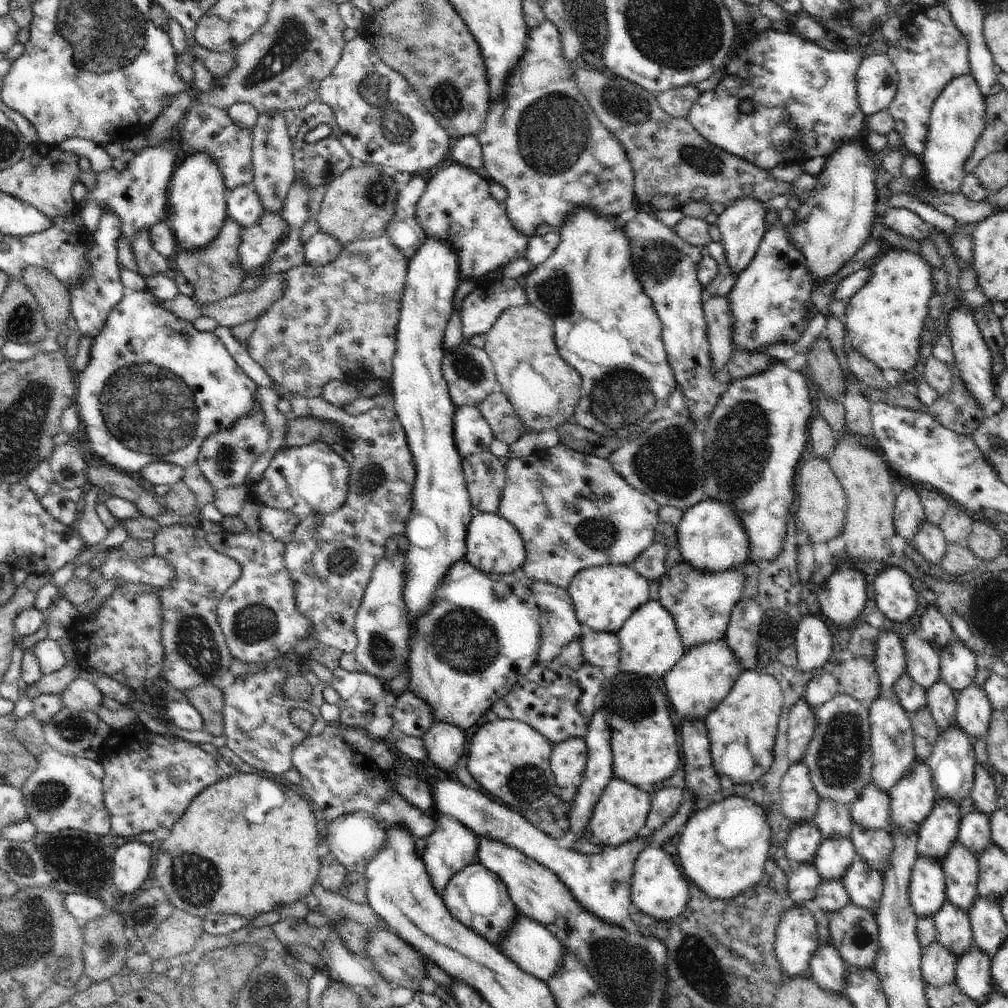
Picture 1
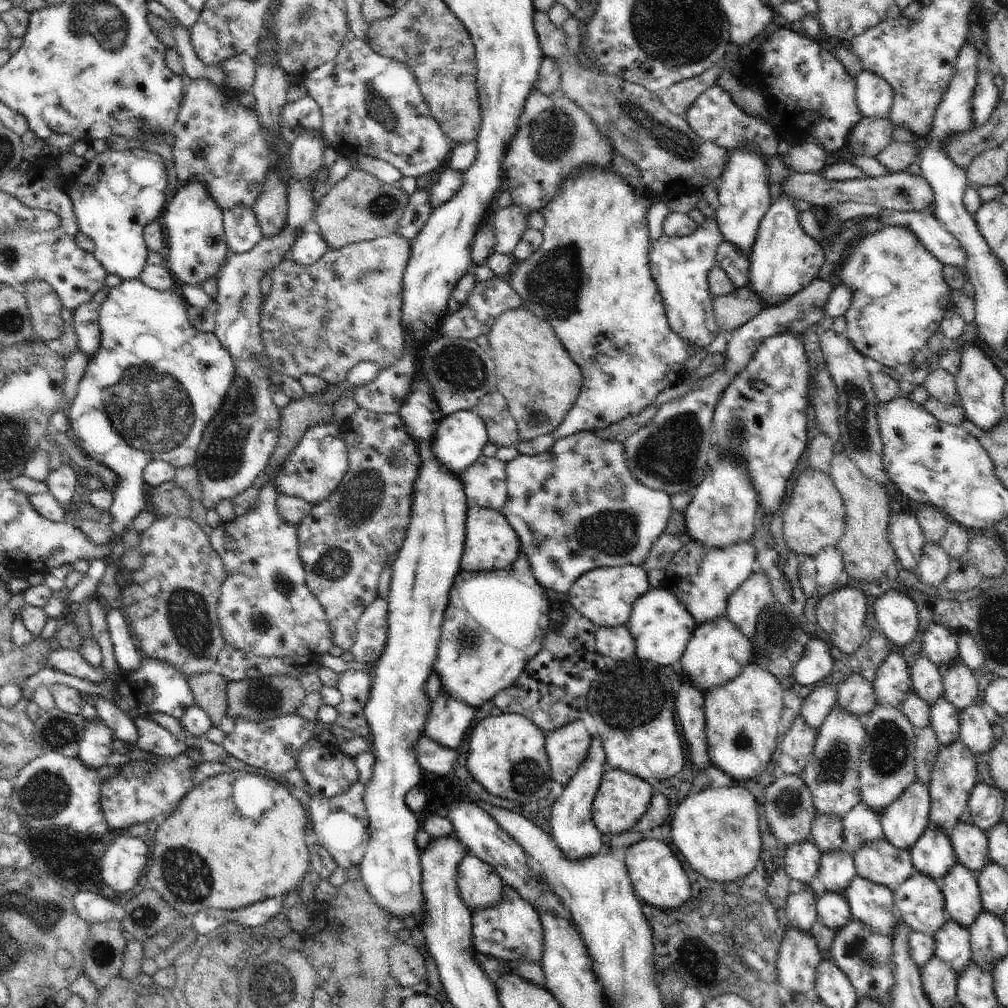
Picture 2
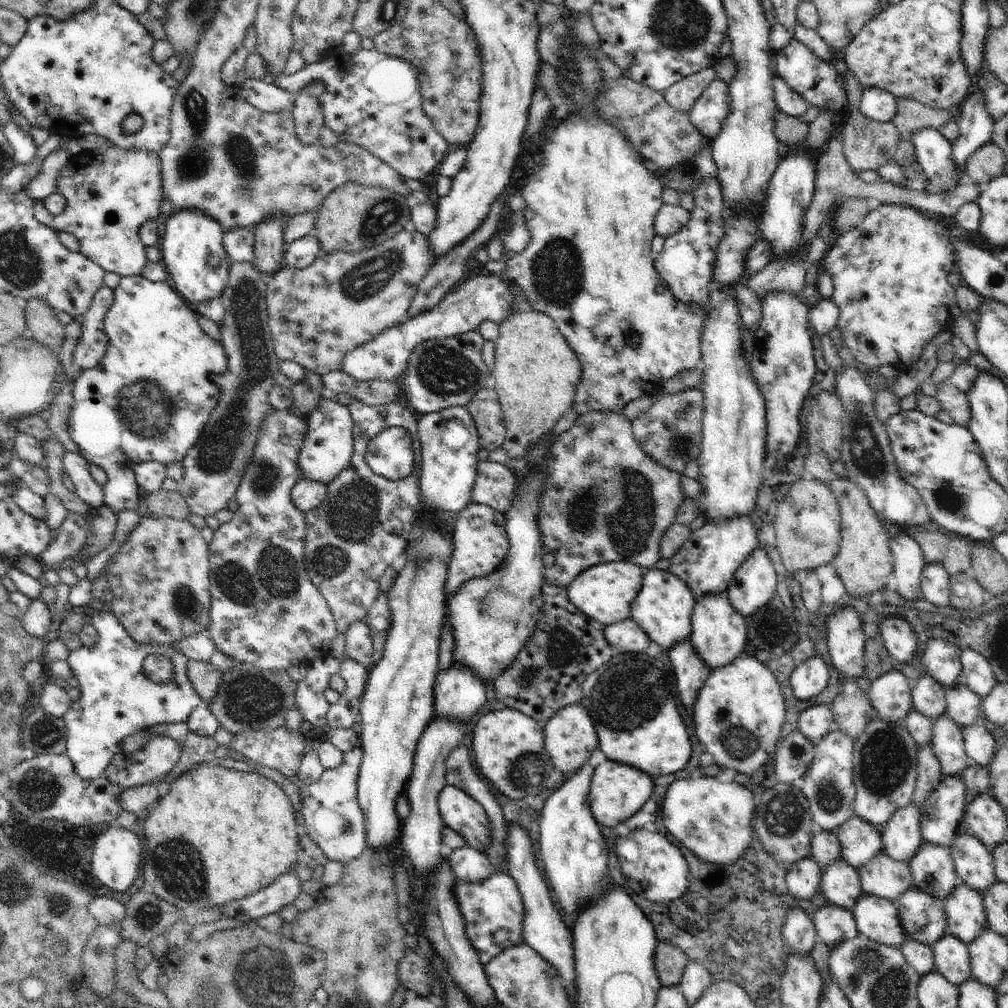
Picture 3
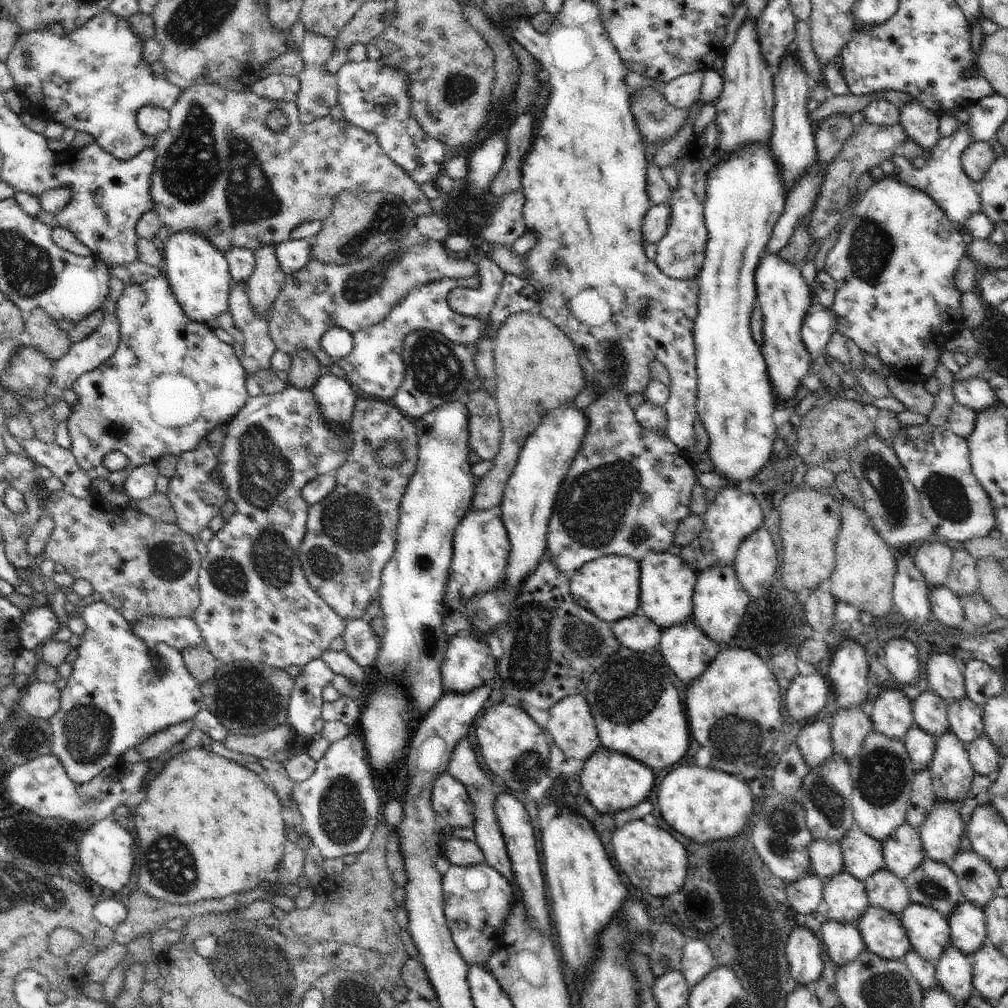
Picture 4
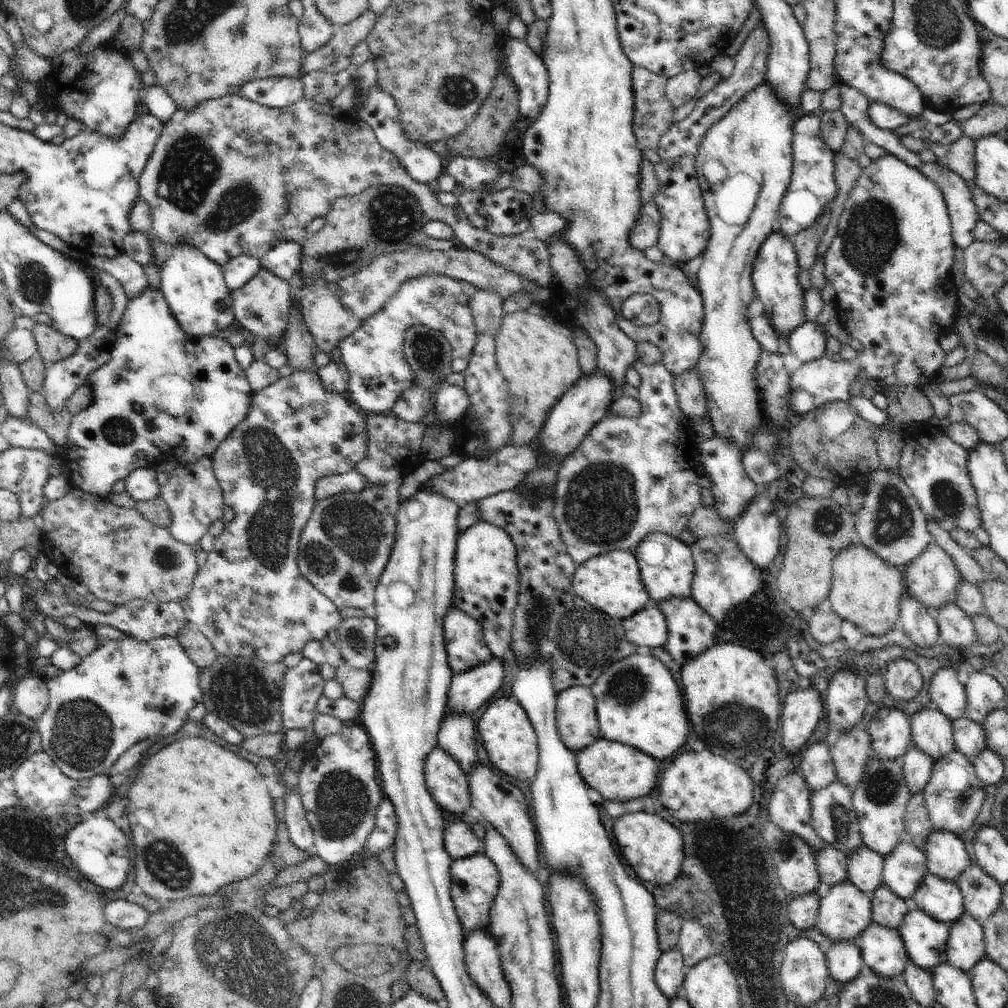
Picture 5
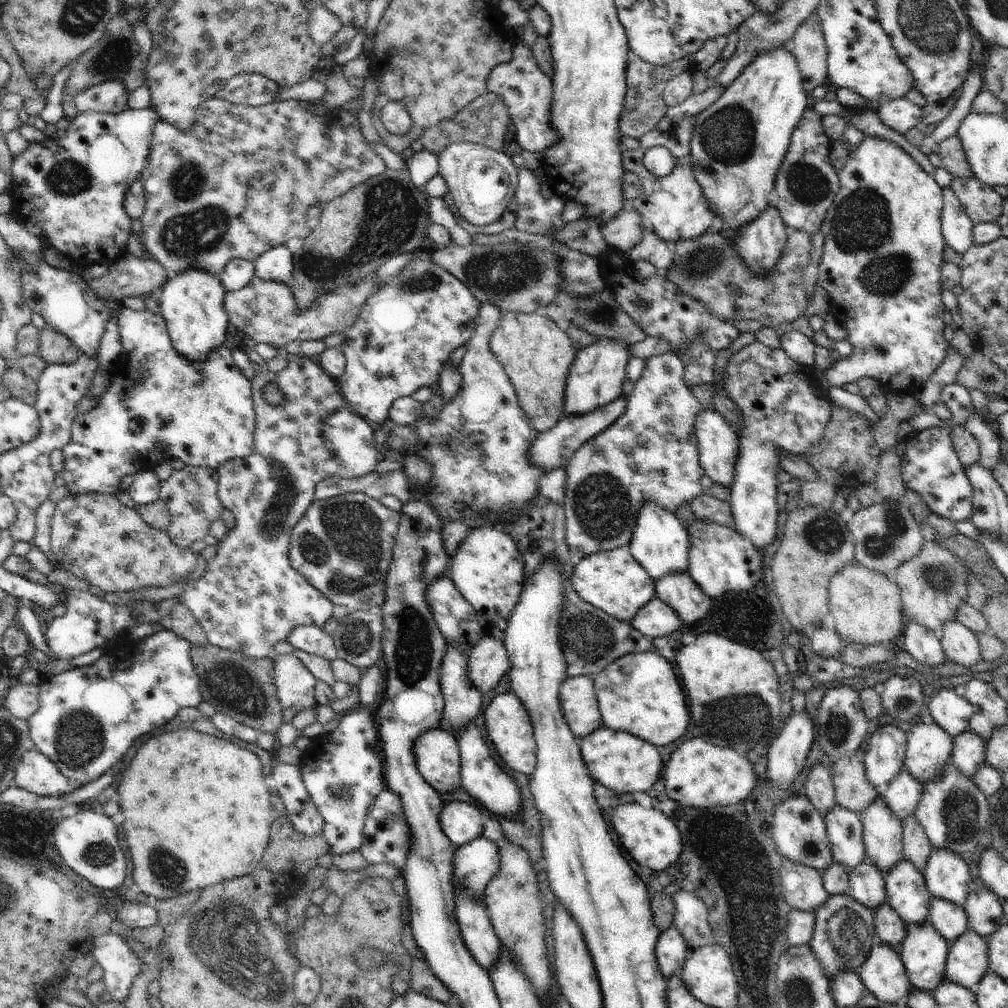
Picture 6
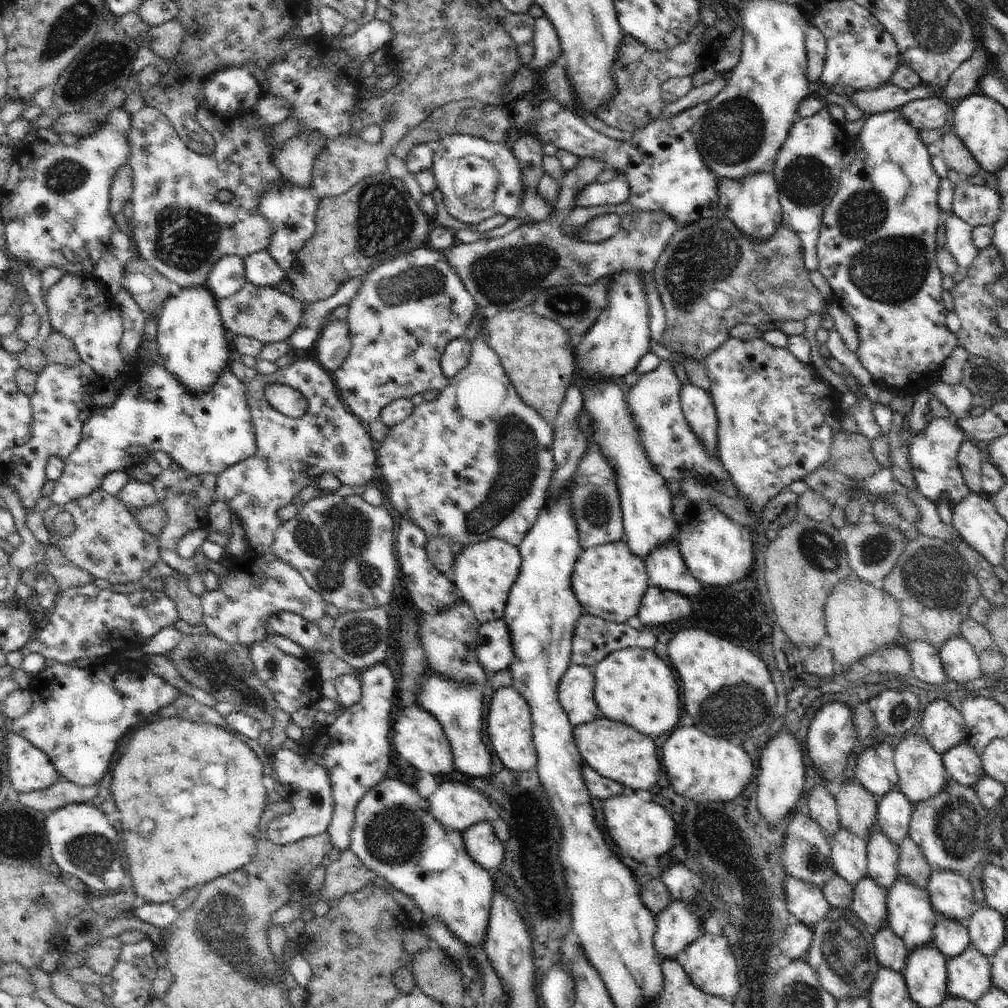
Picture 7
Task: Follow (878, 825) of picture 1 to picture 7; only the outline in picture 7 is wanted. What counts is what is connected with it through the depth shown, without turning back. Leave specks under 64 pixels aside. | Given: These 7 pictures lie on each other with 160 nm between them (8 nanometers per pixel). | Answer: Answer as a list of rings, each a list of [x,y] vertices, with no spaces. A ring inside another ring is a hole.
[[[868,874],[854,886],[853,901],[849,908],[859,922],[865,922],[873,935],[887,924],[888,894],[889,891]]]

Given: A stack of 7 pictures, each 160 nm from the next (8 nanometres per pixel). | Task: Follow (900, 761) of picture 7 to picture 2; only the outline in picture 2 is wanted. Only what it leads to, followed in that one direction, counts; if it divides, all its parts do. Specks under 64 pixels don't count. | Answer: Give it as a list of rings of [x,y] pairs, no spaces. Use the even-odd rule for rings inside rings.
[[[924,652],[910,670],[914,694],[922,698],[929,707],[943,697],[943,670],[934,665],[932,660],[928,660]]]

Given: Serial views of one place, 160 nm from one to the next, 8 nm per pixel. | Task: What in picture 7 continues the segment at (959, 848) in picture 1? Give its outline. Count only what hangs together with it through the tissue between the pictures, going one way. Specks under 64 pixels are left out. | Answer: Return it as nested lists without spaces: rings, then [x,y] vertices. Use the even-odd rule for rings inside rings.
[[[972,943],[947,962],[947,989],[950,995],[968,999],[975,1005],[993,985],[990,957]]]

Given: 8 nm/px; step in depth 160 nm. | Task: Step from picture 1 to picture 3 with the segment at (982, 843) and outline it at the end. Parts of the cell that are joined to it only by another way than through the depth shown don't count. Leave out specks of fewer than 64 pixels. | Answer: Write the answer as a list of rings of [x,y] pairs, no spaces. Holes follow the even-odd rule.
[[[961,831],[949,849],[956,874],[966,886],[970,886],[974,891],[978,890],[983,895],[996,884],[994,856],[976,836]]]

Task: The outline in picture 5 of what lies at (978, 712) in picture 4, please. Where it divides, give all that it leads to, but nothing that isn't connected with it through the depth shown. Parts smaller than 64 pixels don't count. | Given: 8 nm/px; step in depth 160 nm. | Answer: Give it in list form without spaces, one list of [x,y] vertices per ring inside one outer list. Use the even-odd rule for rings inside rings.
[[[966,716],[952,721],[955,748],[972,760],[987,747],[984,729],[979,722]]]

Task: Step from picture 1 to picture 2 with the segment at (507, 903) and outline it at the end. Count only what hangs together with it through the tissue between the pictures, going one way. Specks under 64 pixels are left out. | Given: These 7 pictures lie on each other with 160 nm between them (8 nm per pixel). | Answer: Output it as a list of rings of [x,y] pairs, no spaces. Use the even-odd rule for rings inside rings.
[[[468,853],[458,864],[457,876],[460,898],[471,912],[500,904],[505,884],[490,864]]]

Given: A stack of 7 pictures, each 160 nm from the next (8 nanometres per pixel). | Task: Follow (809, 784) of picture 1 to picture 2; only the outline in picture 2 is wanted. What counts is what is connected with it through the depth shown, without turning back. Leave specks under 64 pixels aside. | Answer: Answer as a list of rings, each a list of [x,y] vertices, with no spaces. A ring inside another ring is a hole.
[[[796,774],[783,775],[766,788],[764,812],[772,834],[786,847],[809,839],[814,820],[818,816],[808,786],[801,776]]]

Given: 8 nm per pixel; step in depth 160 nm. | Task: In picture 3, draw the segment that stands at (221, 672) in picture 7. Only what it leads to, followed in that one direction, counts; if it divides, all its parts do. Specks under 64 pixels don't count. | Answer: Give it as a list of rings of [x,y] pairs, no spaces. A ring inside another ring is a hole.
[[[241,663],[223,671],[216,698],[209,705],[209,710],[218,718],[221,727],[234,735],[260,729],[276,730],[285,724],[288,712],[295,706],[296,690],[297,683],[287,670],[270,671]]]

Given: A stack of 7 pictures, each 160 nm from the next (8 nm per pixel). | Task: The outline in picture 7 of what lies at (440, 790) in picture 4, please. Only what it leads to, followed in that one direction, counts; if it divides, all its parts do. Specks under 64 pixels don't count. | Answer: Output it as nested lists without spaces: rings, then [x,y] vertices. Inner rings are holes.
[[[418,704],[400,709],[394,724],[394,746],[404,763],[422,773],[429,772],[436,779],[448,777],[455,770],[451,746],[442,725]]]

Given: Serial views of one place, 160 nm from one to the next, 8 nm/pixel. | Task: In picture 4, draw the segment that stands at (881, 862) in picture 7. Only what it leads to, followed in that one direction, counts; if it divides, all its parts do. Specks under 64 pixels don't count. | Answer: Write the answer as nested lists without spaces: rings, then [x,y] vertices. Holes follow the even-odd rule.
[[[874,730],[866,735],[849,765],[854,780],[851,805],[855,825],[882,842],[905,821],[913,778],[918,770],[907,753],[903,739],[893,739]]]

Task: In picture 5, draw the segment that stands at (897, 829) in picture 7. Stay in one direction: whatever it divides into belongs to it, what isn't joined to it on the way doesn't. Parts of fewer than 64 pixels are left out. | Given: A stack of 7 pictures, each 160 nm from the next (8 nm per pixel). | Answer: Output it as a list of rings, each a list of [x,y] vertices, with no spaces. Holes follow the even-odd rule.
[[[915,744],[900,758],[903,759],[903,771],[912,796],[928,784],[935,760]]]

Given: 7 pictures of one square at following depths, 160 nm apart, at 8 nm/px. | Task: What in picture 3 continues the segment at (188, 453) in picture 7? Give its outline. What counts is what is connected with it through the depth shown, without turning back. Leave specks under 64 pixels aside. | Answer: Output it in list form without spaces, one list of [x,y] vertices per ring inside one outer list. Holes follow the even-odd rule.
[[[142,275],[122,277],[120,283],[114,289],[114,304],[106,312],[103,319],[104,332],[108,334],[109,346],[108,350],[100,360],[100,364],[82,371],[74,380],[74,388],[72,388],[72,407],[68,418],[67,430],[70,439],[76,444],[76,448],[80,450],[80,455],[88,462],[100,467],[108,476],[106,485],[103,486],[104,505],[108,506],[116,515],[124,510],[136,511],[140,504],[140,494],[138,494],[138,484],[136,484],[135,473],[132,467],[136,464],[148,461],[157,461],[165,466],[172,462],[180,462],[184,460],[184,456],[196,445],[200,440],[200,434],[204,432],[206,424],[210,418],[210,414],[214,412],[222,388],[220,388],[219,378],[228,374],[228,356],[224,351],[221,342],[216,342],[202,332],[200,324],[198,324],[198,313],[190,304],[172,287],[169,281],[151,282]]]

